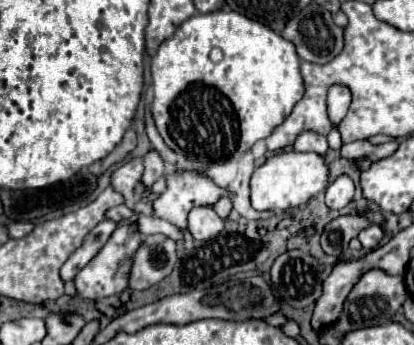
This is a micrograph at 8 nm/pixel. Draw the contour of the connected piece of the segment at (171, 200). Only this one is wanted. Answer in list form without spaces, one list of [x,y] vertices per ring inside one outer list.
[[[171,171],[169,187],[163,195],[153,201],[155,217],[161,217],[179,229],[187,227],[187,213],[199,205],[211,205],[221,195],[229,195],[225,189],[217,187],[203,175],[189,171]]]

